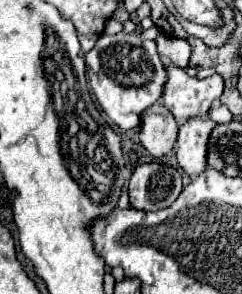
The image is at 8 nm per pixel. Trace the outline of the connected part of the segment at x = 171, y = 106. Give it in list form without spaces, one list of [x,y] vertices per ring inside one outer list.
[[[168,66],[168,82],[162,94],[162,102],[174,114],[178,124],[190,118],[208,118],[210,106],[224,92],[224,80],[214,74],[206,80],[190,78],[186,70],[178,66]]]

